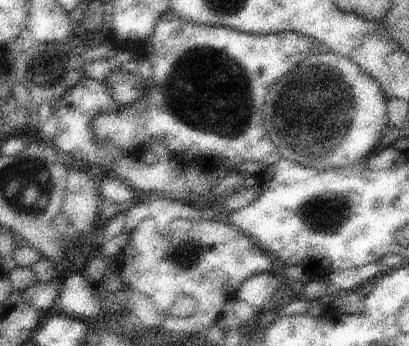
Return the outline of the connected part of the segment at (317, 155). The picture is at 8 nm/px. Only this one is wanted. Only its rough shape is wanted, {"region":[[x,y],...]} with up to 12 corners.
{"region":[[353,59],[275,81],[263,119],[283,159],[367,159],[389,129],[383,87]]}

